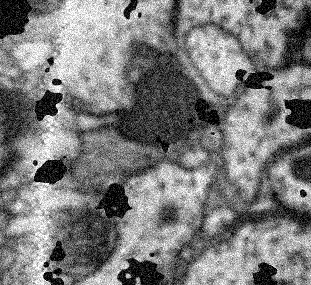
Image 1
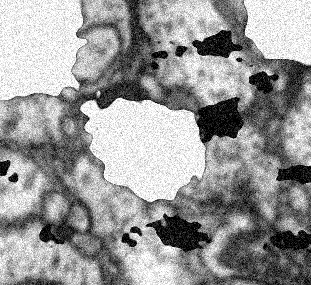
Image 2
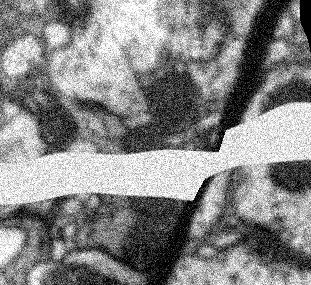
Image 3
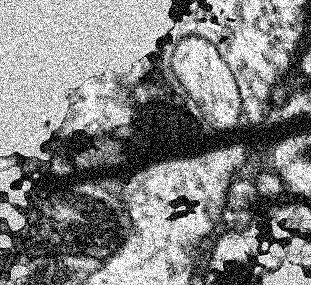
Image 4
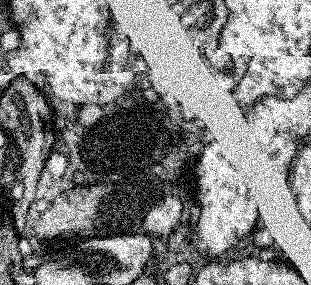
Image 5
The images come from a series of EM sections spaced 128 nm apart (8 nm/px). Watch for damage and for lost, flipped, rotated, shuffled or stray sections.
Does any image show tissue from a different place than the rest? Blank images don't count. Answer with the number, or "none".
none

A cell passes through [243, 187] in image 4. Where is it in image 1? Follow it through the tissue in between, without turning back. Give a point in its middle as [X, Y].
[220, 219]

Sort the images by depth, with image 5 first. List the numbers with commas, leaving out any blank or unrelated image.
5, 3, 1, 4, 2

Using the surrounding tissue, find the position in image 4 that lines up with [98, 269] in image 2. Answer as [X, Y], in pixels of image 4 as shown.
[221, 249]

